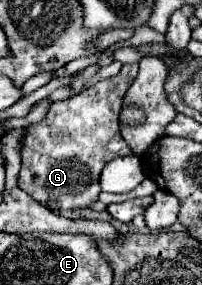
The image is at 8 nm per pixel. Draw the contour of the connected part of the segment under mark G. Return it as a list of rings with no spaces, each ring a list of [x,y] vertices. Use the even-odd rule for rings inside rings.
[[[123,65],[119,75],[103,79],[83,93],[51,105],[45,121],[31,125],[23,137],[19,185],[51,211],[83,209],[97,201],[99,175],[107,161],[129,155],[131,149],[119,133],[117,113],[139,65]]]

